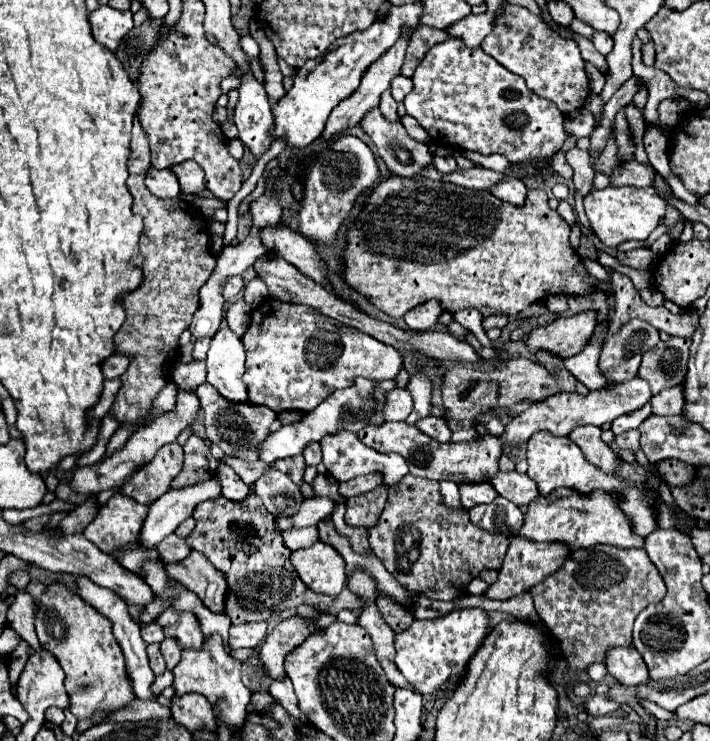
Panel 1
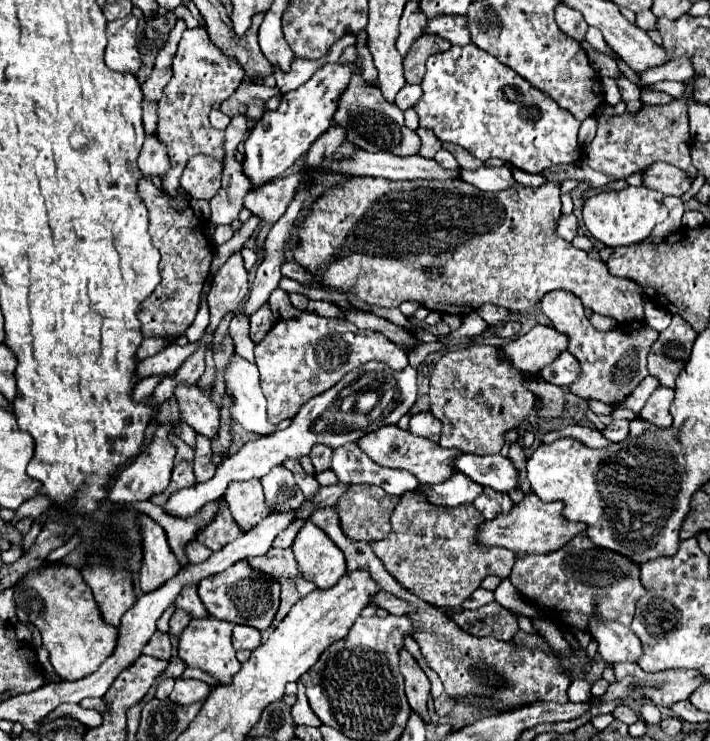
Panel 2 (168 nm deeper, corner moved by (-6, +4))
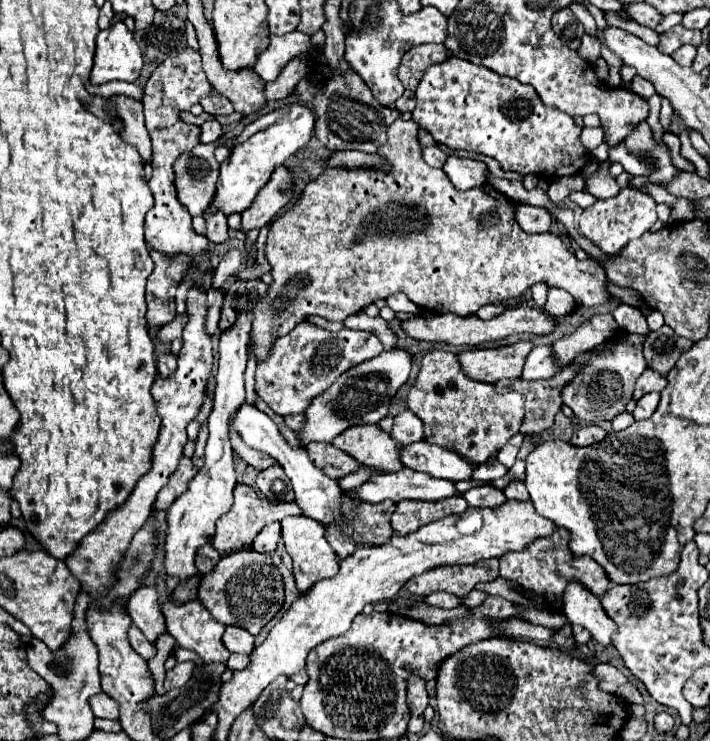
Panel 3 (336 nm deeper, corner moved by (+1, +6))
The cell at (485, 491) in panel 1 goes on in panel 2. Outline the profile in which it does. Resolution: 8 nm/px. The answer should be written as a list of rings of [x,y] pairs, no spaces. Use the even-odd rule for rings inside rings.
[[[457,472],[457,476],[451,476],[449,480],[431,486],[431,488],[423,488],[433,504],[443,504],[443,506],[461,506],[467,502],[473,502],[479,494],[483,494],[483,486],[475,484],[471,478],[463,476],[461,472]]]

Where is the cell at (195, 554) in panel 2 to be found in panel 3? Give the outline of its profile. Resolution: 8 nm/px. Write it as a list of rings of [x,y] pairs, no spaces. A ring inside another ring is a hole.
[[[208,542],[204,548],[198,550],[196,554],[196,568],[200,570],[200,574],[210,574],[214,570],[214,566],[220,562],[220,552],[214,550],[214,546]]]

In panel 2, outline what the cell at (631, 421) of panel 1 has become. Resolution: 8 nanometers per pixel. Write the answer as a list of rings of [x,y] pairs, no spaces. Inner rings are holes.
[[[615,420],[609,422],[607,428],[603,430],[603,436],[609,438],[611,442],[623,442],[629,436],[629,420]]]

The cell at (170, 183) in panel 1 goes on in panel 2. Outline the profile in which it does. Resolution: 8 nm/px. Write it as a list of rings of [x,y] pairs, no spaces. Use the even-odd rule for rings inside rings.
[[[153,136],[151,140],[145,140],[137,164],[147,180],[151,180],[153,176],[165,176],[169,172],[171,164],[169,164],[167,154],[163,152],[163,146],[159,144],[157,136]]]

